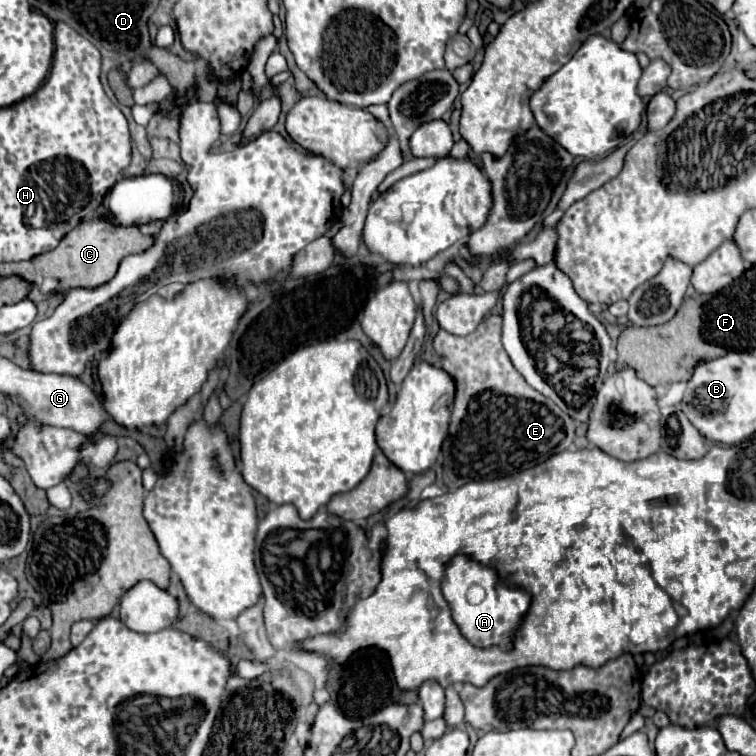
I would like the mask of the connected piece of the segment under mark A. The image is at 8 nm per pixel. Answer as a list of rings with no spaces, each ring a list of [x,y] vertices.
[[[455,556],[449,562],[441,588],[445,600],[453,610],[455,624],[471,644],[481,648],[495,644],[511,648],[513,632],[529,608],[529,594],[525,590],[507,588],[503,582],[499,582],[495,570],[471,560],[469,556]]]

